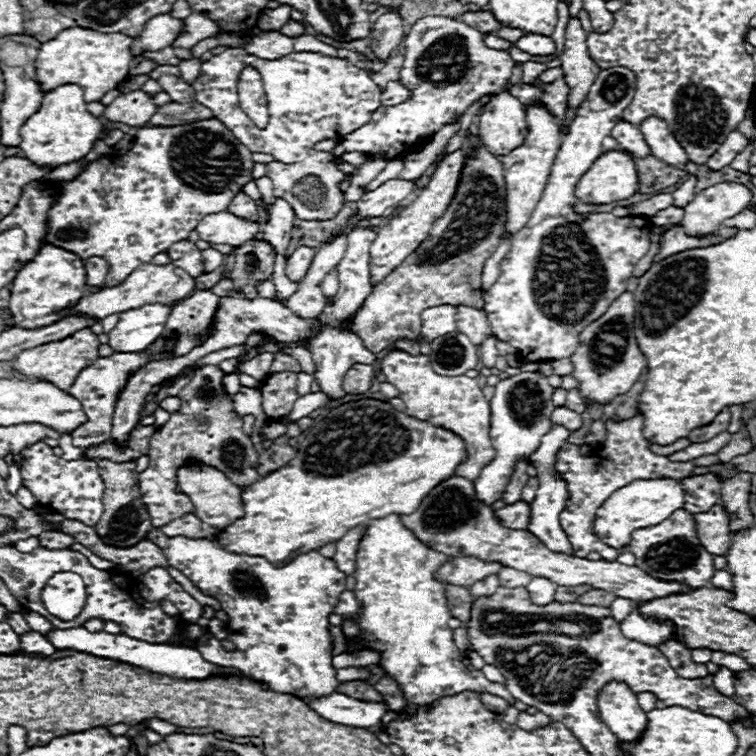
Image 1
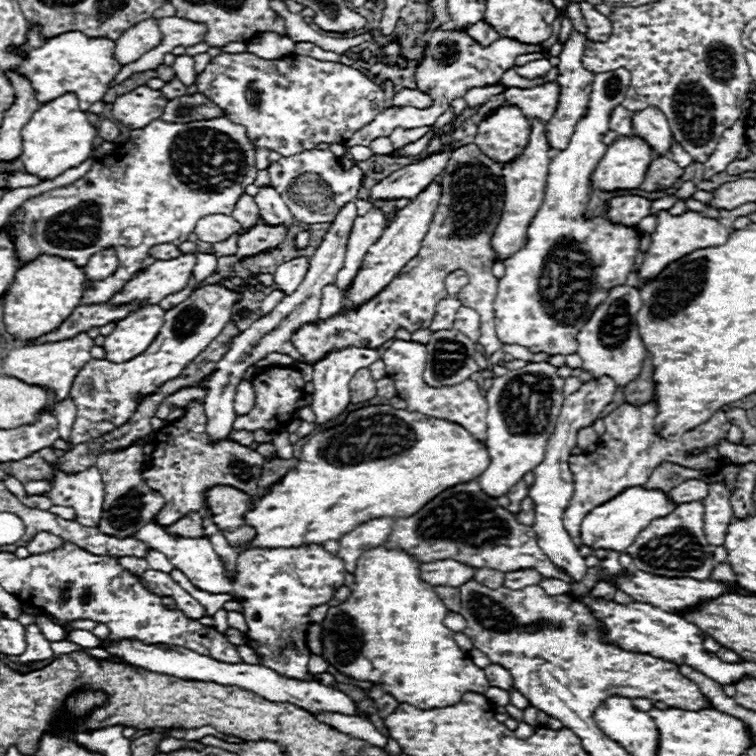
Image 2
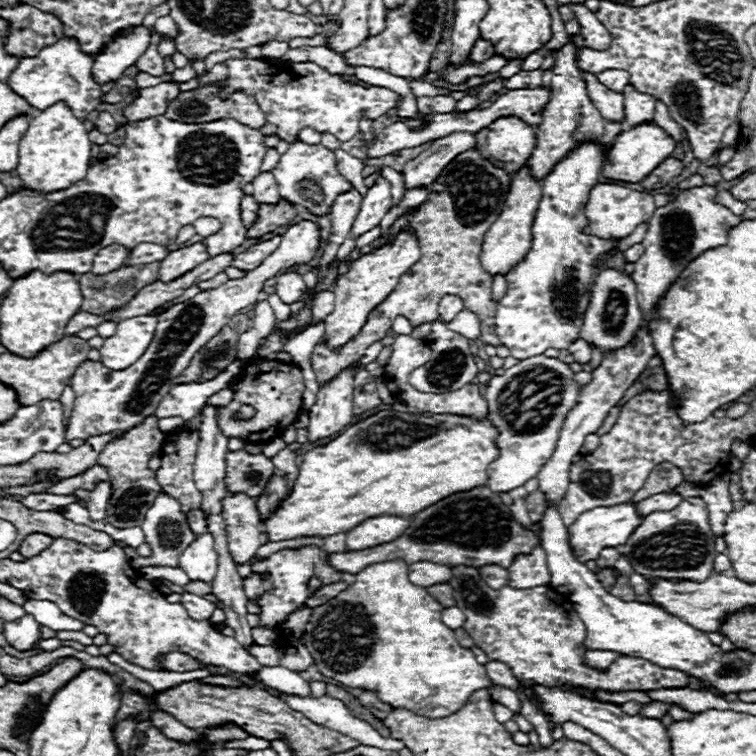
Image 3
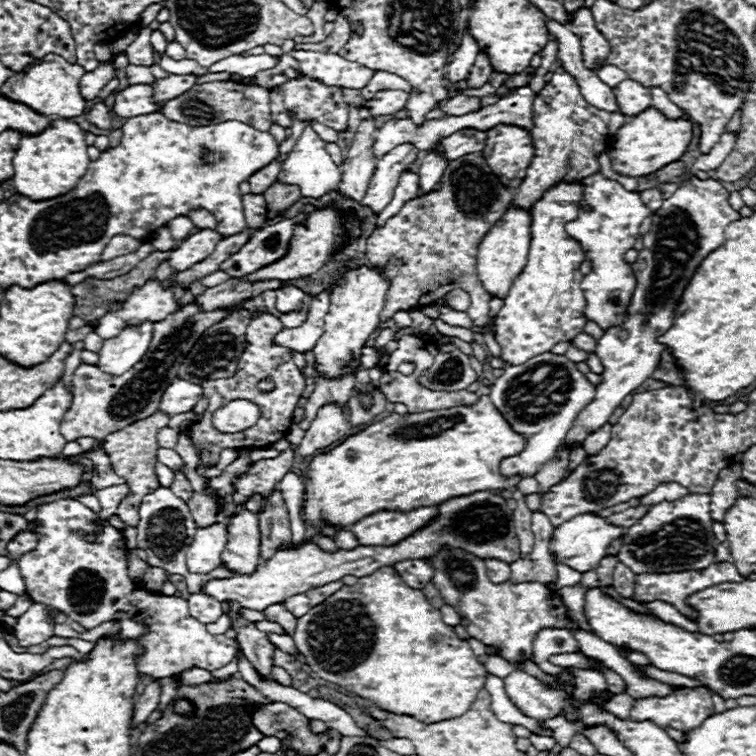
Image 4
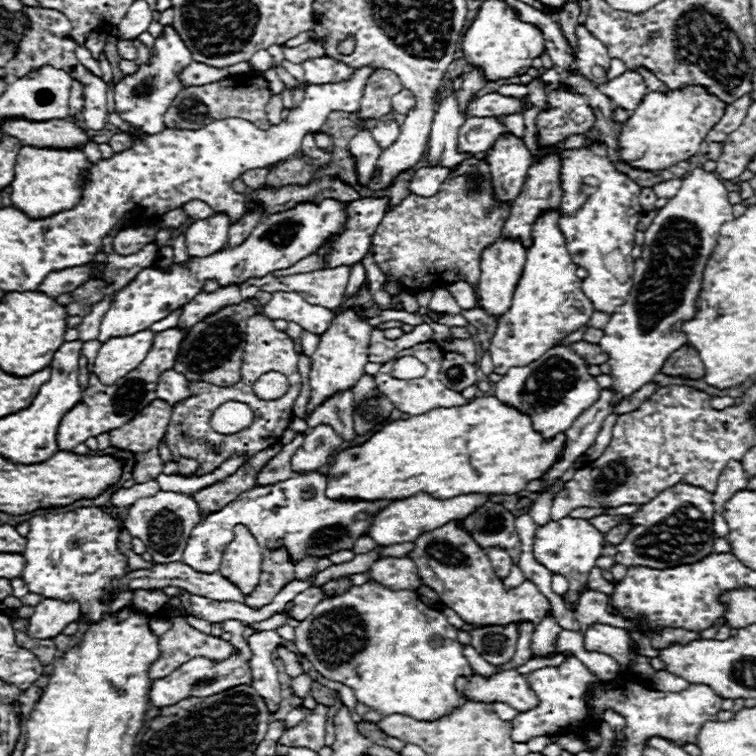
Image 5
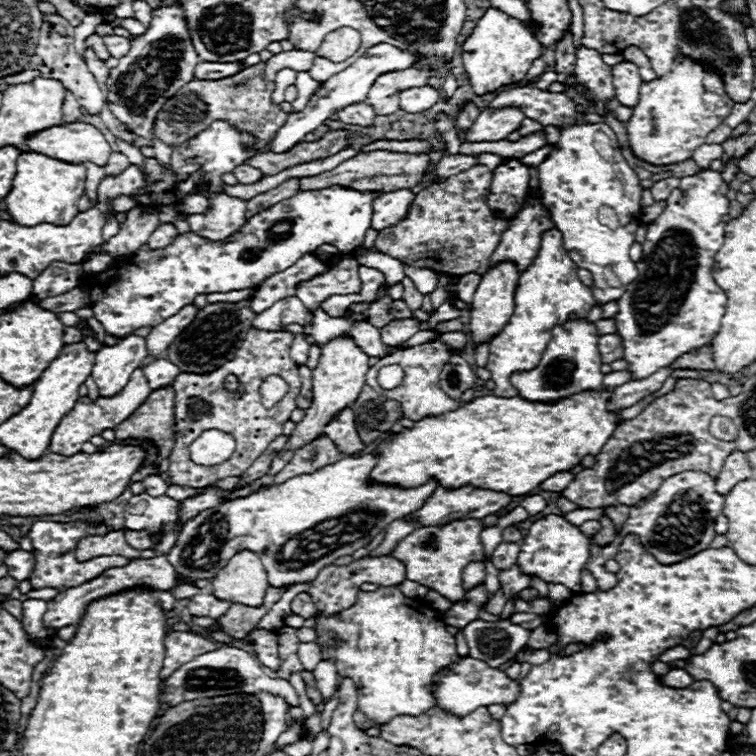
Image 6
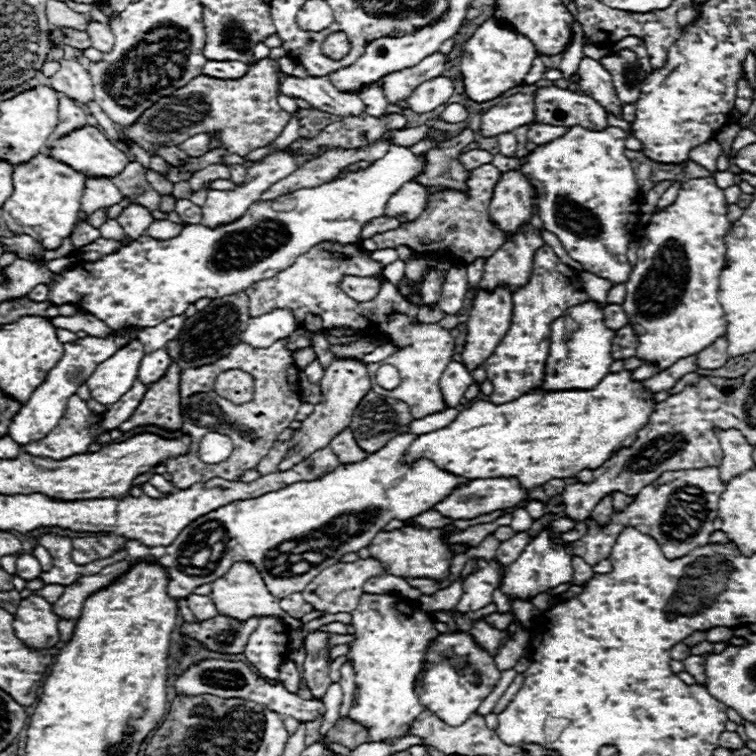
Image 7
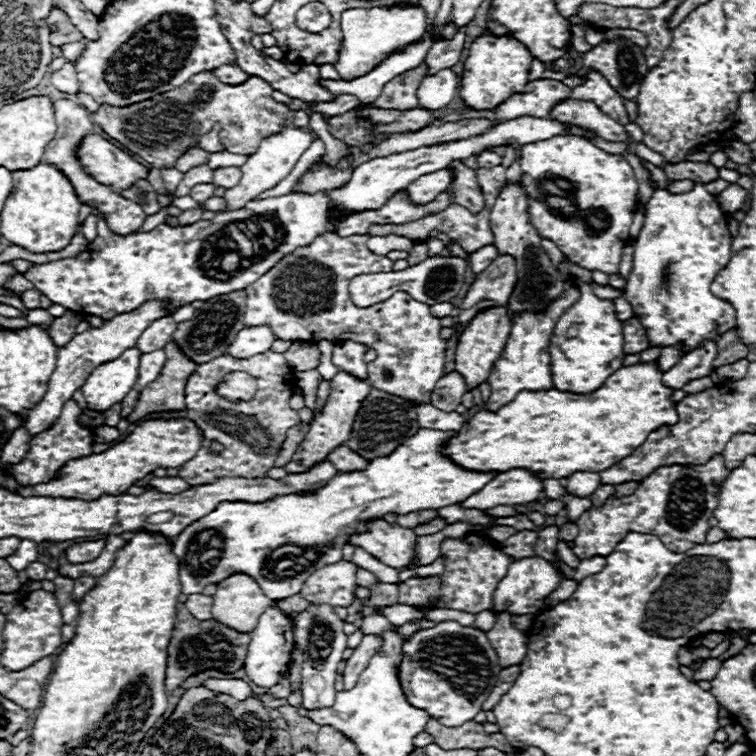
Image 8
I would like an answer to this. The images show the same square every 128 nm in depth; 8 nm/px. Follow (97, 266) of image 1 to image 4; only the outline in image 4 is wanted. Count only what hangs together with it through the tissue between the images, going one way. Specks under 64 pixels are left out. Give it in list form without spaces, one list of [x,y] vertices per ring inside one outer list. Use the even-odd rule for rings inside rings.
[[[118,234],[118,236],[114,236],[114,238],[108,242],[108,246],[104,248],[100,260],[112,260],[112,258],[116,258],[116,256],[124,256],[124,254],[136,252],[142,244],[144,244],[144,240],[138,240],[138,238],[126,236],[126,234]]]

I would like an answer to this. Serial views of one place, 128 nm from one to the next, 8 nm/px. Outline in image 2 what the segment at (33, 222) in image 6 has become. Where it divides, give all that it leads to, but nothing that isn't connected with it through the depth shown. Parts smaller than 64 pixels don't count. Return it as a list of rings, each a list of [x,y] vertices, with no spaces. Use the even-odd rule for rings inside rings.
[[[64,94],[48,104],[42,104],[32,120],[22,128],[22,164],[28,174],[40,180],[54,180],[68,168],[80,166],[92,152],[92,140],[98,134],[86,114],[80,110],[74,94]]]

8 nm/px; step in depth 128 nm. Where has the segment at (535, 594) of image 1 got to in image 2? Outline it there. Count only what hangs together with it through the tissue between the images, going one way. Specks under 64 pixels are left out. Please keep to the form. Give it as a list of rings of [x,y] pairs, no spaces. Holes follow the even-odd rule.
[[[544,578],[540,584],[540,588],[544,588],[544,592],[548,596],[560,596],[560,594],[568,594],[570,592],[570,584],[558,578]]]

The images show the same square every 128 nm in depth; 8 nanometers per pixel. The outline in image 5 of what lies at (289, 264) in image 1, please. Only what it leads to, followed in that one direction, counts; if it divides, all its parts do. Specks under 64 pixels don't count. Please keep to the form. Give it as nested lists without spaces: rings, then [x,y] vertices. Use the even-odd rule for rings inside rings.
[[[274,292],[272,300],[264,304],[262,314],[268,320],[296,322],[306,332],[312,332],[318,336],[328,330],[328,326],[336,316],[334,310],[328,310],[324,306],[312,306],[296,292]]]

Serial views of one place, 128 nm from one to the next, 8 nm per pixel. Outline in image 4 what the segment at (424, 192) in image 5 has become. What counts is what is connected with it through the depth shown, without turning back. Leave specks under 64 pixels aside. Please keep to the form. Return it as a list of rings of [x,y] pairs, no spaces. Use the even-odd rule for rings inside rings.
[[[404,172],[404,176],[400,176],[400,184],[396,186],[396,196],[386,206],[386,210],[378,216],[378,224],[376,226],[384,224],[384,220],[394,216],[404,206],[404,202],[416,198],[418,190],[420,190],[420,176],[416,172]]]

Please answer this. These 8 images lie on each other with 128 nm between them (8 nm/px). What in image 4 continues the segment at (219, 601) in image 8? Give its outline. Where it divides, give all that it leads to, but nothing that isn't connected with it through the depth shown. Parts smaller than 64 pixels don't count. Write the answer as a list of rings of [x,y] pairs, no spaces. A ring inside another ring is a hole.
[[[232,502],[228,512],[238,510],[228,526],[228,544],[222,552],[222,564],[234,574],[254,574],[260,564],[260,534],[258,518],[242,508],[242,502]]]

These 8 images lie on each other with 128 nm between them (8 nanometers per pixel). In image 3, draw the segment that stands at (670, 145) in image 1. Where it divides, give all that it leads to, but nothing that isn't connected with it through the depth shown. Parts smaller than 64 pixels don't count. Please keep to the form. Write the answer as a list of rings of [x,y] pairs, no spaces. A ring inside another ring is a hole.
[[[628,84],[622,92],[624,96],[624,116],[630,126],[642,124],[644,120],[654,120],[654,96],[638,92],[632,84]]]

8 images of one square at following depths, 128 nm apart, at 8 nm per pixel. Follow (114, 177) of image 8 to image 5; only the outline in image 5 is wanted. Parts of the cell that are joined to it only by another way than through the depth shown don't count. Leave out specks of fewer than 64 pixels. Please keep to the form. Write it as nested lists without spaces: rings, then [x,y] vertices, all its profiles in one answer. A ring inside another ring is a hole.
[[[10,120],[4,122],[4,134],[18,138],[28,146],[54,146],[54,148],[84,148],[92,138],[80,126],[70,120],[48,120],[48,122],[28,122]]]

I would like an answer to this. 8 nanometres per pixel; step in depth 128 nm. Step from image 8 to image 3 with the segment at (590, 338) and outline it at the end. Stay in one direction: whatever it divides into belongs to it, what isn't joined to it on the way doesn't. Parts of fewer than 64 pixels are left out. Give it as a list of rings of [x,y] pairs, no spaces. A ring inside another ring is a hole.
[[[548,356],[522,360],[488,382],[484,398],[490,408],[490,420],[500,432],[500,458],[488,466],[486,486],[492,492],[510,492],[540,472],[556,448],[568,412],[578,404],[580,388],[570,366]]]

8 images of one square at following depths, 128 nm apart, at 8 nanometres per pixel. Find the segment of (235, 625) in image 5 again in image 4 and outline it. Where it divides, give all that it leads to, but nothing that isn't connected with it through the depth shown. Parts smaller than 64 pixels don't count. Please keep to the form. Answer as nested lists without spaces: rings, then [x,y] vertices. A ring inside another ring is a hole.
[[[190,668],[190,670],[184,670],[178,674],[180,678],[180,684],[182,686],[198,686],[198,684],[204,684],[204,682],[222,682],[224,678],[214,678],[212,672],[204,670],[204,668]],[[158,680],[146,684],[144,692],[134,698],[134,720],[132,720],[132,726],[138,726],[140,722],[146,722],[150,712],[156,710],[156,706],[160,702],[160,694],[162,694],[162,686],[160,686]]]

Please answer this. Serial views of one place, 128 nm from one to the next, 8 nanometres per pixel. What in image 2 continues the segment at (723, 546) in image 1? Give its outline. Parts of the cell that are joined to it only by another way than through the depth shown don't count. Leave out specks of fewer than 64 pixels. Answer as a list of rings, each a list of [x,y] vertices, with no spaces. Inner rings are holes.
[[[722,482],[708,484],[708,496],[704,498],[704,530],[708,532],[708,542],[714,546],[724,544],[726,528],[734,520],[734,512],[728,498],[730,490]]]

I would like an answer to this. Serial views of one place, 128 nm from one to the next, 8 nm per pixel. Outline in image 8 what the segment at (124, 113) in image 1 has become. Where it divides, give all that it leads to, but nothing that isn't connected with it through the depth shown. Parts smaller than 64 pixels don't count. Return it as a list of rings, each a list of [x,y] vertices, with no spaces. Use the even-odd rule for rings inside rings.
[[[220,66],[220,68],[214,68],[212,70],[224,84],[242,84],[246,82],[250,76],[246,72],[242,72],[238,66]]]

